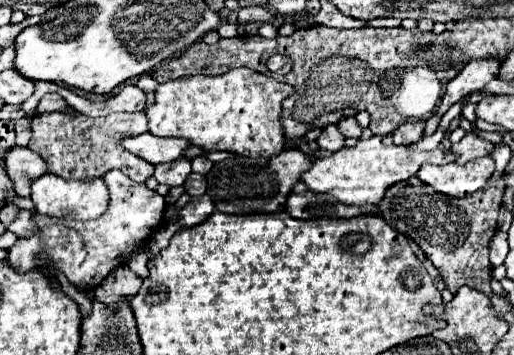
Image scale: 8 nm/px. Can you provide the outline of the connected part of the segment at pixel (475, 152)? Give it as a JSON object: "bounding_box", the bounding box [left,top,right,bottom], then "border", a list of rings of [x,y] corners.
{"bounding_box":[450,133,494,165],"border":[[[466,133],[458,143],[454,143],[450,147],[450,151],[456,155],[456,161],[462,165],[462,163],[468,163],[476,157],[486,157],[490,155],[494,149],[494,143],[490,141],[484,141],[480,137],[476,137],[474,133]]]}

